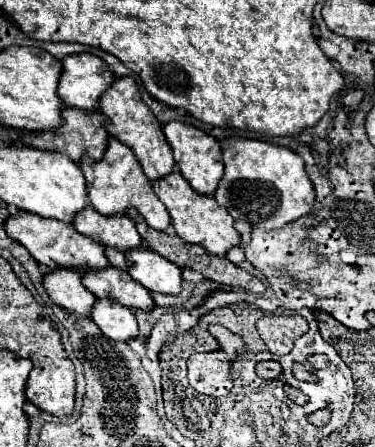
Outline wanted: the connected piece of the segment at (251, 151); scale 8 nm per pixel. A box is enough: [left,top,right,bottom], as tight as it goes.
[215,137,315,231]

